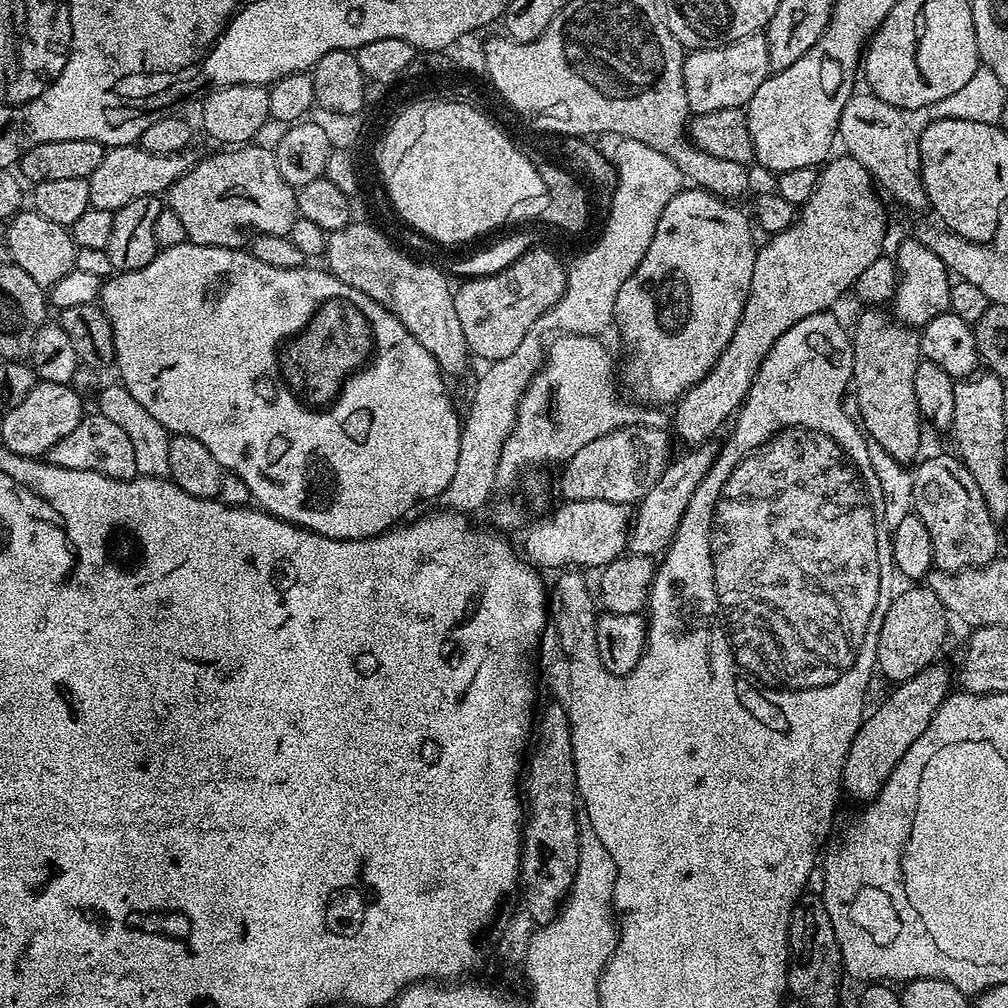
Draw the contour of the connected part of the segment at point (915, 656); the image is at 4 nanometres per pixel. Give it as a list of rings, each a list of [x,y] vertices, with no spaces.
[[[908,586],[904,593],[893,595],[890,610],[882,618],[882,630],[878,634],[876,667],[879,675],[892,680],[893,685],[902,683],[937,663],[940,647],[948,636],[948,611],[938,602],[938,594],[926,586]]]

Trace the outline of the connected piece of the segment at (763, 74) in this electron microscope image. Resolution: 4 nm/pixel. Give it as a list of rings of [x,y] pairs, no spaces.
[[[762,34],[738,38],[721,48],[697,48],[684,57],[684,85],[689,113],[744,108],[770,75],[770,50]]]

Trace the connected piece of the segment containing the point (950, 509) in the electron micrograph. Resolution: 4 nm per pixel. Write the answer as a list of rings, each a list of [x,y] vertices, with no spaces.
[[[955,455],[932,456],[923,460],[912,472],[912,506],[914,515],[922,518],[930,534],[930,546],[934,546],[933,565],[942,572],[985,568],[991,560],[997,559],[1000,536],[996,533],[997,521],[993,520],[986,506],[986,498],[982,490],[978,490],[978,482],[974,482],[974,474],[970,474]]]

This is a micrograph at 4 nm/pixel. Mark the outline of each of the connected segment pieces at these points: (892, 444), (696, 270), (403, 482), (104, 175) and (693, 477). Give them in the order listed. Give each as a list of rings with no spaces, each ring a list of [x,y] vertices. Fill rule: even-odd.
[[[868,306],[863,311],[856,320],[856,329],[850,332],[851,387],[854,392],[856,388],[856,408],[860,411],[858,420],[875,447],[908,466],[921,455],[922,417],[914,398],[914,370],[918,370],[922,359],[920,334],[915,327],[901,324],[895,315],[889,314],[883,307]]]
[[[695,186],[681,187],[670,202],[666,202],[666,210],[662,210],[662,218],[658,218],[658,230],[654,230],[654,238],[650,238],[650,246],[646,246],[646,254],[642,254],[642,262],[638,262],[638,270],[622,282],[622,290],[618,290],[616,299],[616,314],[614,317],[615,331],[620,331],[620,340],[624,343],[624,380],[628,383],[628,388],[637,396],[637,401],[645,400],[648,404],[668,404],[675,405],[680,397],[695,386],[709,370],[716,364],[718,354],[726,350],[726,342],[734,338],[734,330],[742,318],[742,310],[748,301],[748,291],[750,282],[754,278],[754,262],[756,261],[757,241],[752,241],[752,228],[749,217],[736,209],[735,203],[729,202],[719,196],[710,194],[702,188]]]
[[[185,242],[178,246],[159,249],[155,258],[142,270],[137,272],[116,272],[109,276],[107,280],[103,281],[98,303],[108,316],[108,321],[114,334],[114,350],[116,351],[114,368],[120,371],[120,376],[118,376],[119,383],[123,384],[126,390],[130,390],[130,394],[134,394],[134,398],[138,398],[138,406],[142,410],[146,410],[146,414],[151,414],[157,422],[162,422],[162,426],[170,434],[198,438],[198,442],[202,442],[202,446],[206,446],[206,450],[210,450],[210,454],[214,454],[214,462],[218,462],[225,472],[232,472],[238,478],[242,478],[242,482],[246,482],[253,501],[263,511],[269,512],[270,515],[276,516],[280,520],[296,524],[299,528],[322,534],[331,540],[365,540],[399,525],[407,517],[404,515],[415,504],[420,504],[423,500],[435,501],[442,494],[442,490],[446,490],[446,486],[450,486],[450,478],[454,478],[454,470],[458,467],[458,442],[460,441],[461,421],[458,419],[458,412],[456,416],[451,402],[448,401],[448,388],[443,384],[445,381],[442,379],[440,367],[434,362],[432,355],[422,346],[422,342],[418,342],[418,338],[414,338],[414,334],[410,334],[410,330],[406,330],[406,326],[402,326],[402,322],[398,317],[389,312],[383,304],[379,304],[374,298],[362,294],[362,290],[354,290],[350,286],[346,286],[346,282],[339,280],[333,272],[329,272],[323,267],[320,267],[321,269],[308,267],[301,266],[290,270],[278,270],[274,266],[266,266],[266,262],[258,262],[258,258],[254,258],[251,251],[248,250],[238,248],[203,248],[201,244]]]
[[[131,144],[107,149],[101,164],[87,179],[90,186],[90,205],[98,210],[116,213],[119,208],[126,206],[126,202],[134,202],[134,198],[160,196],[167,193],[172,183],[182,178],[182,174],[186,174],[193,163],[193,157],[188,157],[184,152],[150,154],[145,148]]]
[[[713,438],[704,443],[689,447],[680,457],[673,459],[664,469],[662,478],[650,486],[650,490],[635,505],[632,526],[628,529],[627,551],[633,556],[659,557],[668,551],[674,534],[682,522],[682,514],[686,514],[686,506],[690,506],[690,498],[694,498],[694,490],[706,478],[710,466],[714,466],[716,456],[720,453],[721,441]]]

